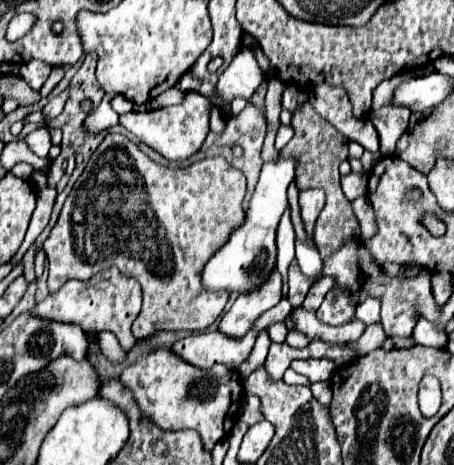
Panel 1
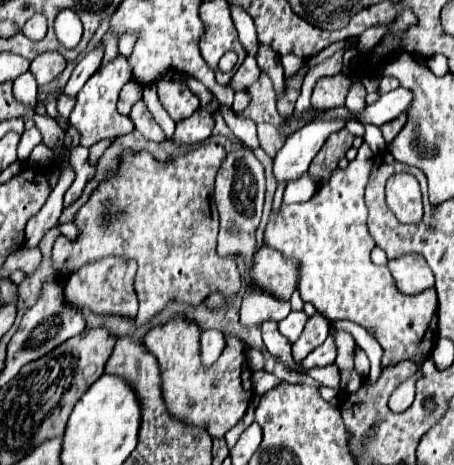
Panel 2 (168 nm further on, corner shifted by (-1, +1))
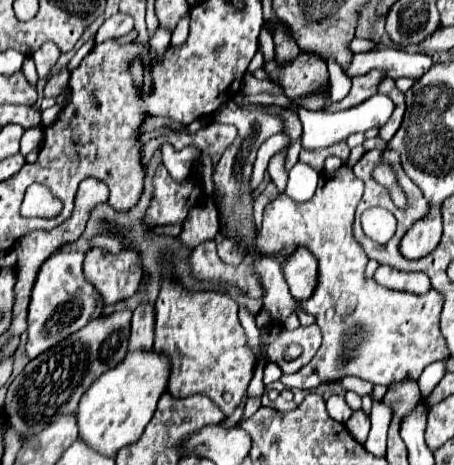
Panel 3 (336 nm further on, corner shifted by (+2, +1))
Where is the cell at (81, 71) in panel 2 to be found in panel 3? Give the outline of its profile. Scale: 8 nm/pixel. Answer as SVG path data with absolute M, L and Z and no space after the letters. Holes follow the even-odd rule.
M118 12L118 14L110 16L108 20L104 20L100 30L96 32L96 44L104 42L108 38L120 38L120 36L128 34L128 30L132 30L132 28L134 28L134 18L124 12Z

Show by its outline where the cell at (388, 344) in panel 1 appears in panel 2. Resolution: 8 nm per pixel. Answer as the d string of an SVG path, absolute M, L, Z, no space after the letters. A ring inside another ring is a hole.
M339 320L339 322L335 322L335 328L339 330L347 330L349 334L353 334L355 336L355 342L367 352L367 356L369 356L369 360L371 360L371 372L369 372L369 376L371 376L371 380L377 380L377 368L381 366L381 358L383 358L383 348L381 348L381 344L377 342L377 340L373 340L365 330L361 330L361 326L359 324L355 324L355 322L349 322L349 320Z

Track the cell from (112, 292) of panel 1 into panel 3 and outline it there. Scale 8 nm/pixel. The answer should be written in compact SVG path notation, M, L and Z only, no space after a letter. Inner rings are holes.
M92 248L86 252L84 274L86 280L102 294L104 304L116 304L138 290L142 264L138 254L132 250L112 254Z

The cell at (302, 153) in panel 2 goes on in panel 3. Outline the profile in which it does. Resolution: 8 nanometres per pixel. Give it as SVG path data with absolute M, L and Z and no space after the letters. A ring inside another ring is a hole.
M374 94L366 102L354 106L354 108L342 110L342 112L326 112L326 110L310 112L310 110L302 110L300 112L300 122L302 122L302 128L304 128L302 148L306 148L306 150L326 148L326 146L332 146L336 142L346 140L354 132L366 132L370 128L380 128L380 126L384 126L388 122L388 118L392 116L392 110L394 110L394 102L386 94Z

